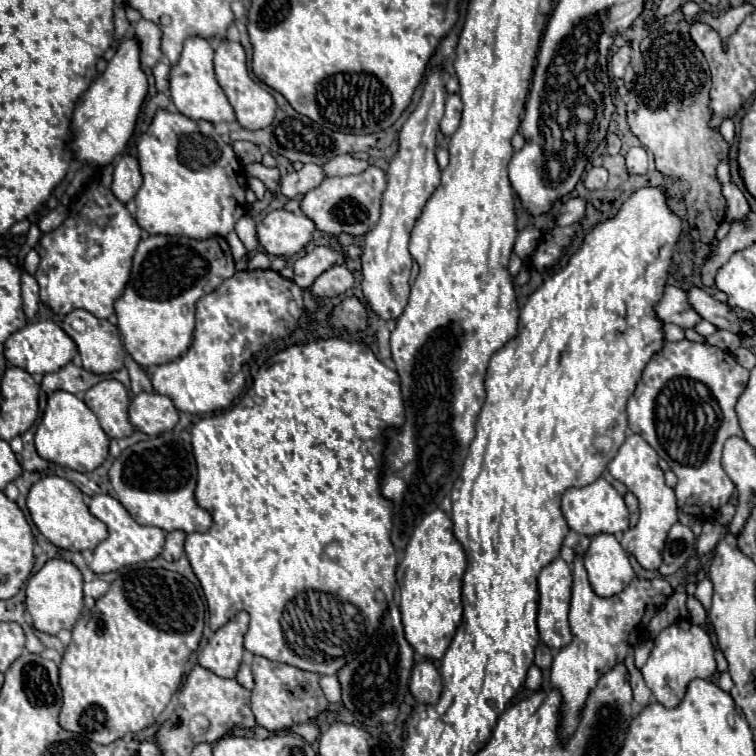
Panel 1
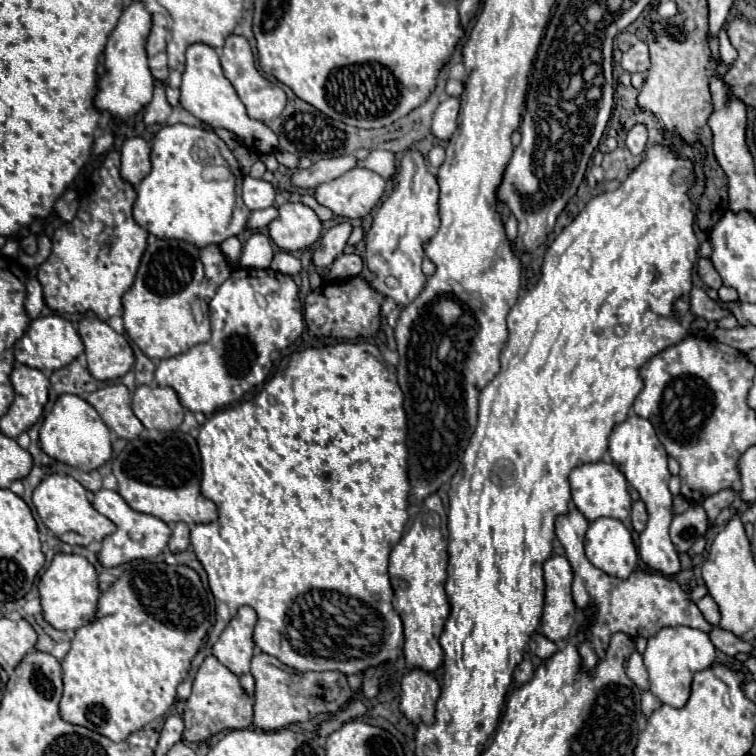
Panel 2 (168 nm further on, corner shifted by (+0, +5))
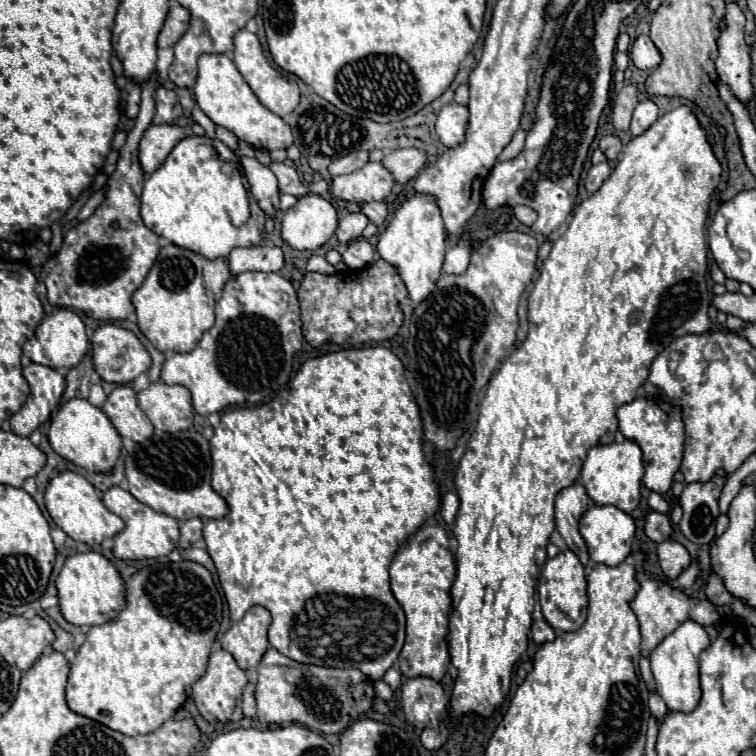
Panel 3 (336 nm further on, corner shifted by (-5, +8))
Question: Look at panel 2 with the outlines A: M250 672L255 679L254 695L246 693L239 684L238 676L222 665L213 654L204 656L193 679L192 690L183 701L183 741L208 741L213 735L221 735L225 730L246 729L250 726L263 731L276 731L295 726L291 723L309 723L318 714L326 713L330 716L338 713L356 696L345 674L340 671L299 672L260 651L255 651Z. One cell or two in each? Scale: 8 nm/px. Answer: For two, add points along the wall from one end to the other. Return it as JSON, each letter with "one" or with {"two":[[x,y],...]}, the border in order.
{"A":{"two":[[254,695],[252,707],[253,725]]}}

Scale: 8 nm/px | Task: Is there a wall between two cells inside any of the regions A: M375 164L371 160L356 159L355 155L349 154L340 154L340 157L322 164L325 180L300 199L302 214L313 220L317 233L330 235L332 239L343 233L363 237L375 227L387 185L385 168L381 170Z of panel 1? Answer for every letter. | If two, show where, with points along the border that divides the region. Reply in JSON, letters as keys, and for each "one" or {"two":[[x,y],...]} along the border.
{"A":{"two":[[371,162],[359,173],[326,176]]}}

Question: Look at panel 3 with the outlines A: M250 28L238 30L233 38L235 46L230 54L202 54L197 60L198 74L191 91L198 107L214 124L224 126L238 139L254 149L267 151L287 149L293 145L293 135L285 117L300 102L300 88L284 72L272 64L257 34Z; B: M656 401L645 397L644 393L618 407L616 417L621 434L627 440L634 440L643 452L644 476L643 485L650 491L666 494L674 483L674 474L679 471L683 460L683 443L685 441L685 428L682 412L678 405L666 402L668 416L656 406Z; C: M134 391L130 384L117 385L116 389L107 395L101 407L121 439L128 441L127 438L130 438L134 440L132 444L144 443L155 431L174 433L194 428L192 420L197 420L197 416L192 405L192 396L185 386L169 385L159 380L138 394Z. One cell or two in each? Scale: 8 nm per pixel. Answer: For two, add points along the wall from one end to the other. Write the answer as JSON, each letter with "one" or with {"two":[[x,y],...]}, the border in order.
{"A":{"two":[[231,55],[232,61],[239,73],[255,96],[270,110],[283,118]]},"B":"one","C":{"two":[[137,394],[137,405],[149,419],[155,430]]}}

